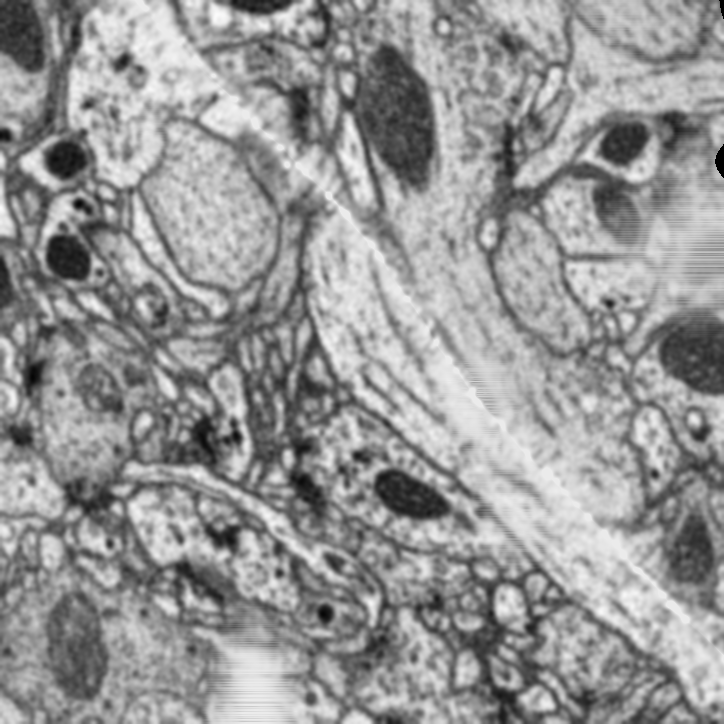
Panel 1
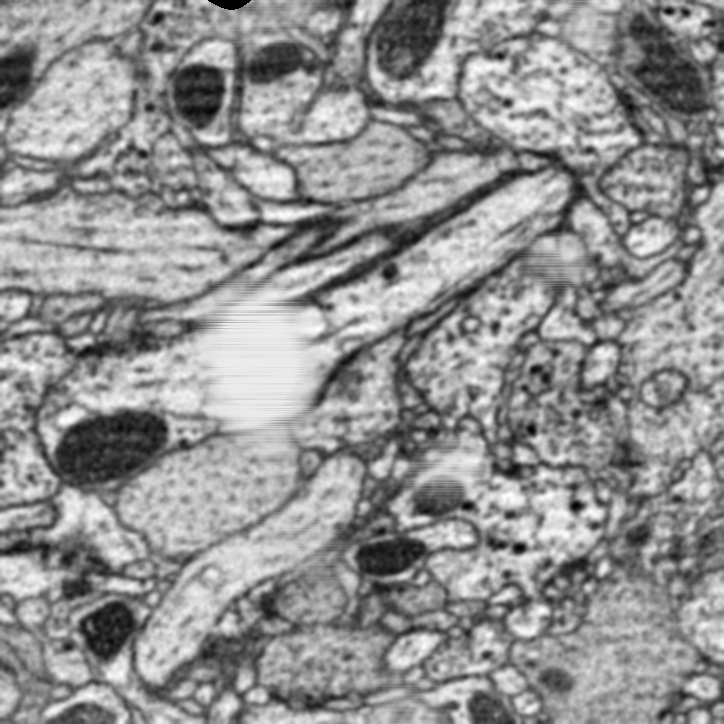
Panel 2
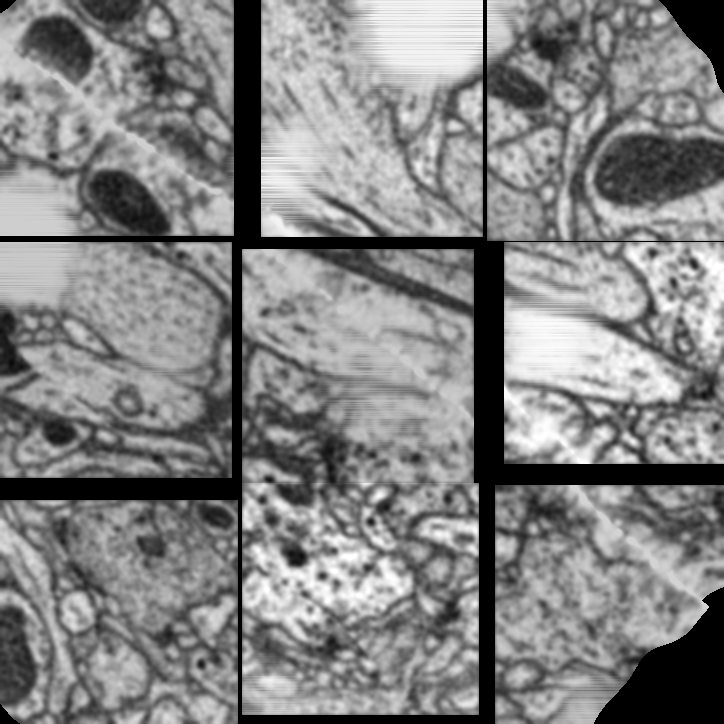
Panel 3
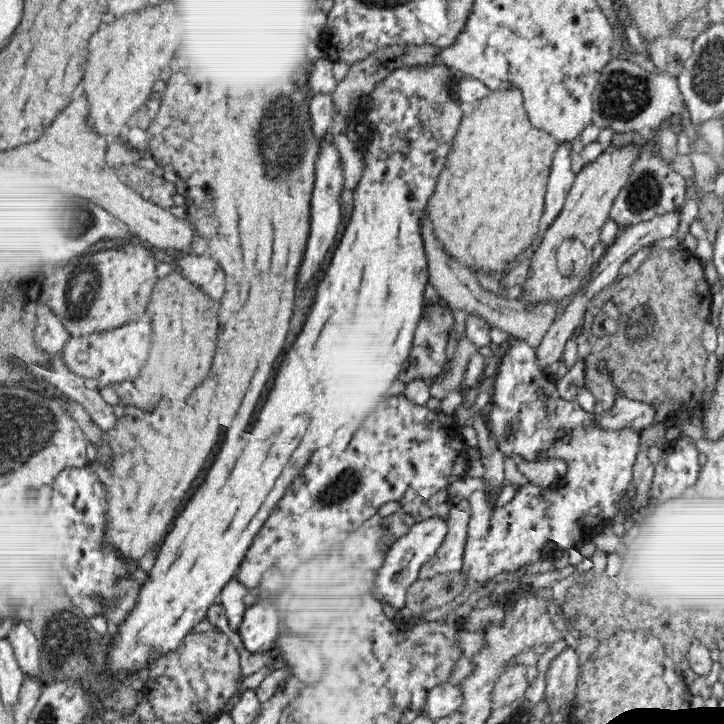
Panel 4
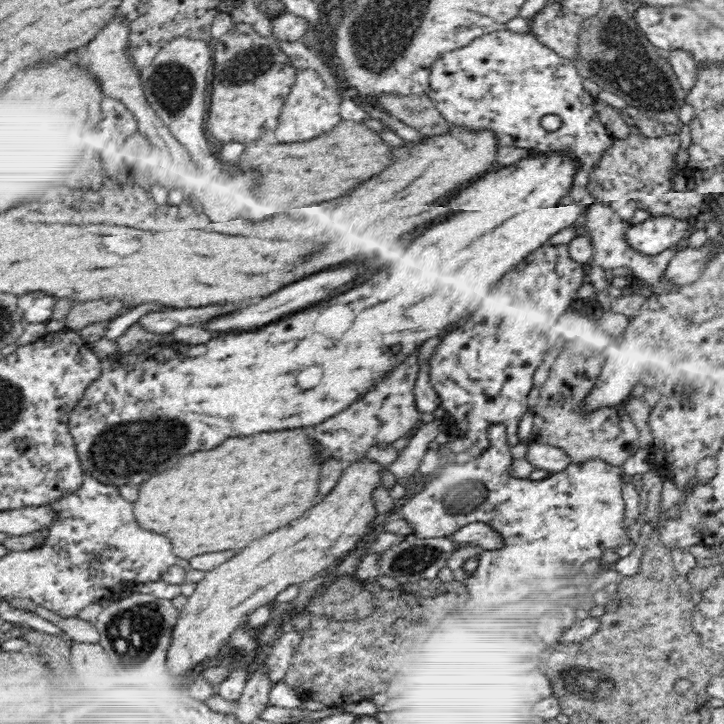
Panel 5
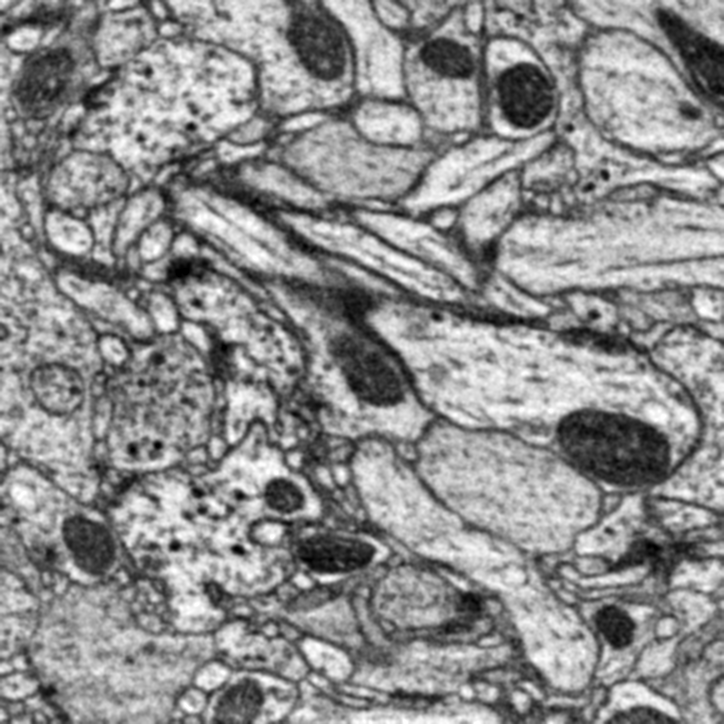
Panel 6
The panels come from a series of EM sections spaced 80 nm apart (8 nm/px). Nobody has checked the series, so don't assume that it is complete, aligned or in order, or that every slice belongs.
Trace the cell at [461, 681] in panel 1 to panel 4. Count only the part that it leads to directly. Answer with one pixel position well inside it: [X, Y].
[304, 660]

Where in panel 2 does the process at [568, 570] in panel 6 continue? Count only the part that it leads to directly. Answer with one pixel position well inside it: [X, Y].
[108, 585]

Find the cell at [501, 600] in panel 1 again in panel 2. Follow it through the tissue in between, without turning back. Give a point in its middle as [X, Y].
[652, 236]

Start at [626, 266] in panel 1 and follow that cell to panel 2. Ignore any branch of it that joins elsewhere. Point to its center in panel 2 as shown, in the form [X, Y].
[339, 114]

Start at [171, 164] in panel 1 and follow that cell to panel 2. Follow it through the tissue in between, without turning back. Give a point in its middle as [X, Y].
[185, 504]

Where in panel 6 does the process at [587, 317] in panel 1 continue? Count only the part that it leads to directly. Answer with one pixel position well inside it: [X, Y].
[333, 158]

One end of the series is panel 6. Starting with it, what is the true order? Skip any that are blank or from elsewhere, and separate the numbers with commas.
6, 2, 5, 3, 4, 1

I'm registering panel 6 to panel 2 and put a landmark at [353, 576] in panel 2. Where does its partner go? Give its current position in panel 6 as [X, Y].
[370, 576]

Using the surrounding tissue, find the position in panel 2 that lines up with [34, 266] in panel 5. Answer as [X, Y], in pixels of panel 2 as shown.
[8, 265]

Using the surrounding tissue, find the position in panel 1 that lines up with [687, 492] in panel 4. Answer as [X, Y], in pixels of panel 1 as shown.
[88, 560]

